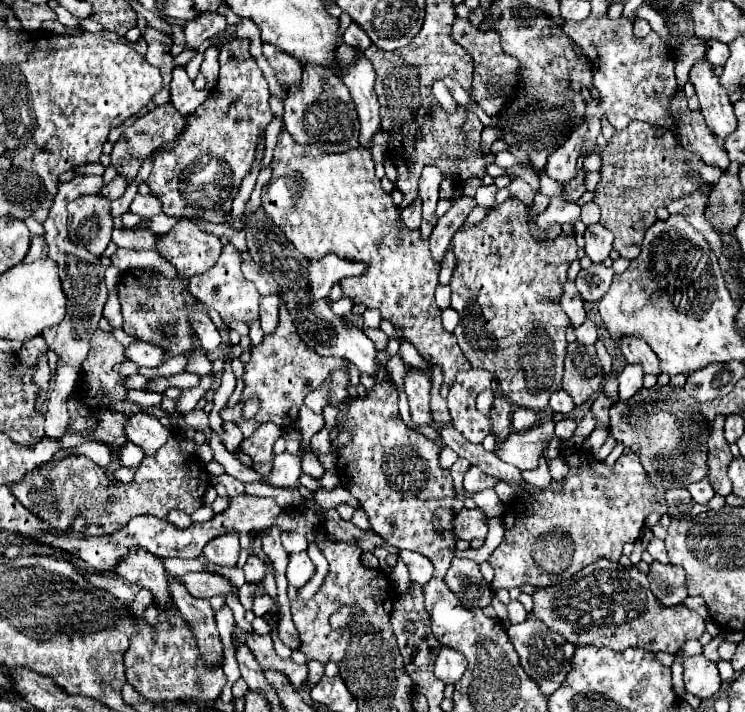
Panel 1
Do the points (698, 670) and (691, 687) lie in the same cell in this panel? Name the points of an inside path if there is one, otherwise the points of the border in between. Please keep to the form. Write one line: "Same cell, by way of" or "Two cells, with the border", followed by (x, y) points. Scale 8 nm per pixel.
Same cell, by way of (698, 679)

